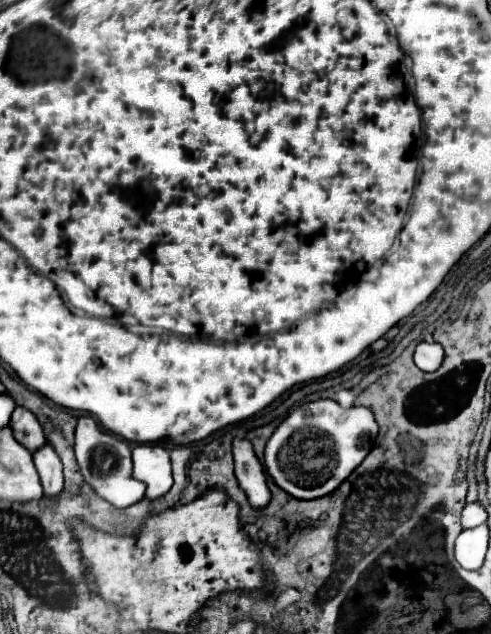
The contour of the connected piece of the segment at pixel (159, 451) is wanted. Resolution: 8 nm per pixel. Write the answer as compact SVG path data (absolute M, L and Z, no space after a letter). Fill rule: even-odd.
M138 445L132 449L134 479L146 483L146 497L158 499L172 487L170 453L160 445Z

